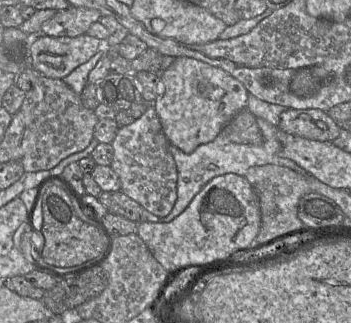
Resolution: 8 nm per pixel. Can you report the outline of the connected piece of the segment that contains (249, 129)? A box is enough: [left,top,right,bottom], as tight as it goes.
[221,109,263,145]

